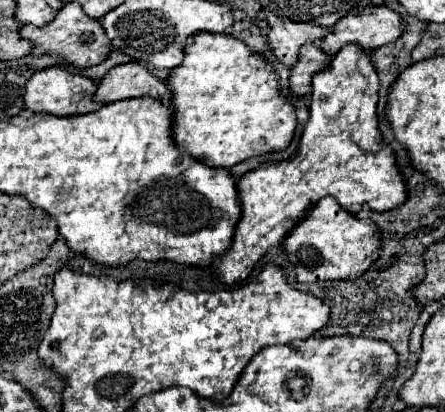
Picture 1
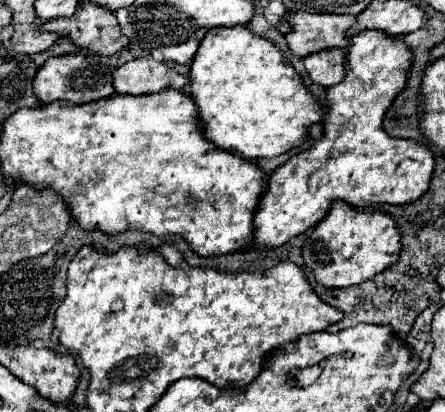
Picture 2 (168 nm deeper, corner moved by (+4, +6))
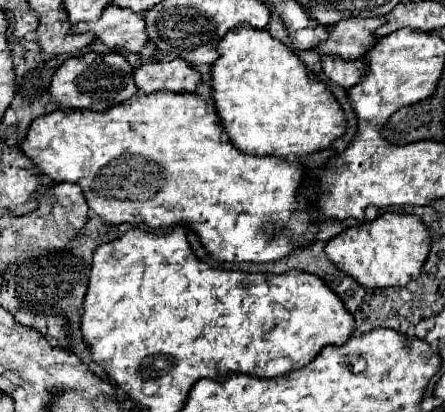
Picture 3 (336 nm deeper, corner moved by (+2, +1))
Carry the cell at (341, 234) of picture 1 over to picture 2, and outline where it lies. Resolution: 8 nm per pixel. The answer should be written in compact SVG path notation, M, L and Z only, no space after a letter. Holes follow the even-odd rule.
M343 201L333 203L329 215L315 227L311 241L311 249L303 249L303 259L315 271L317 281L327 287L351 287L373 279L389 265L395 265L403 249L401 233L391 215L383 211L357 211Z

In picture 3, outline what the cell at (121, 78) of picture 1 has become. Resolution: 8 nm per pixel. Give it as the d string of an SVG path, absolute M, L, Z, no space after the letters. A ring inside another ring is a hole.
M183 60L171 62L147 62L133 72L135 86L143 94L157 90L169 92L193 92L201 80L199 72L193 66L187 66Z

